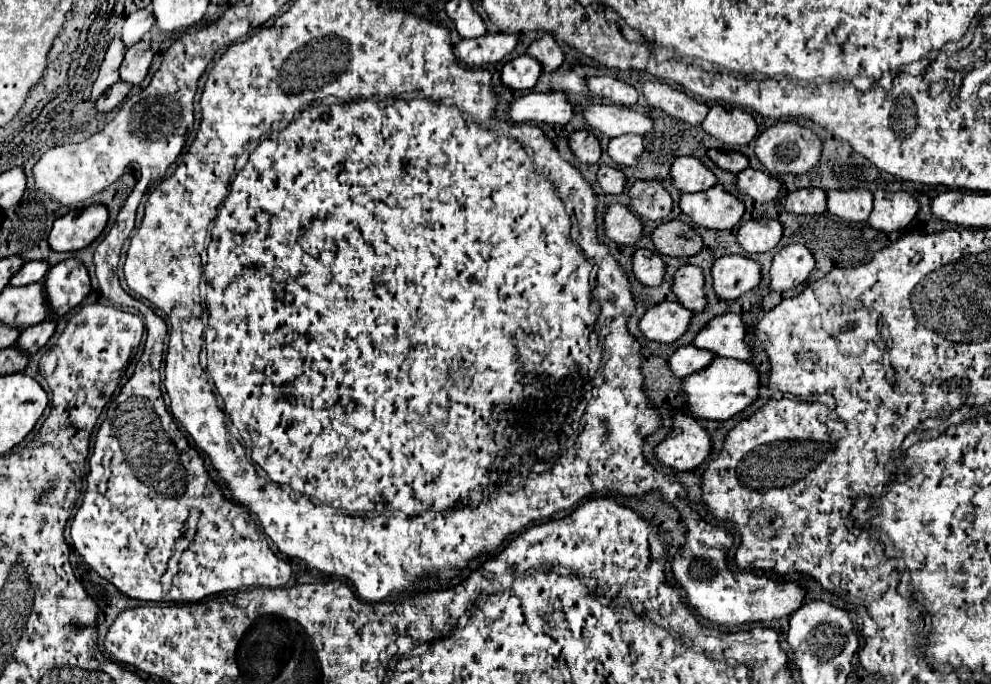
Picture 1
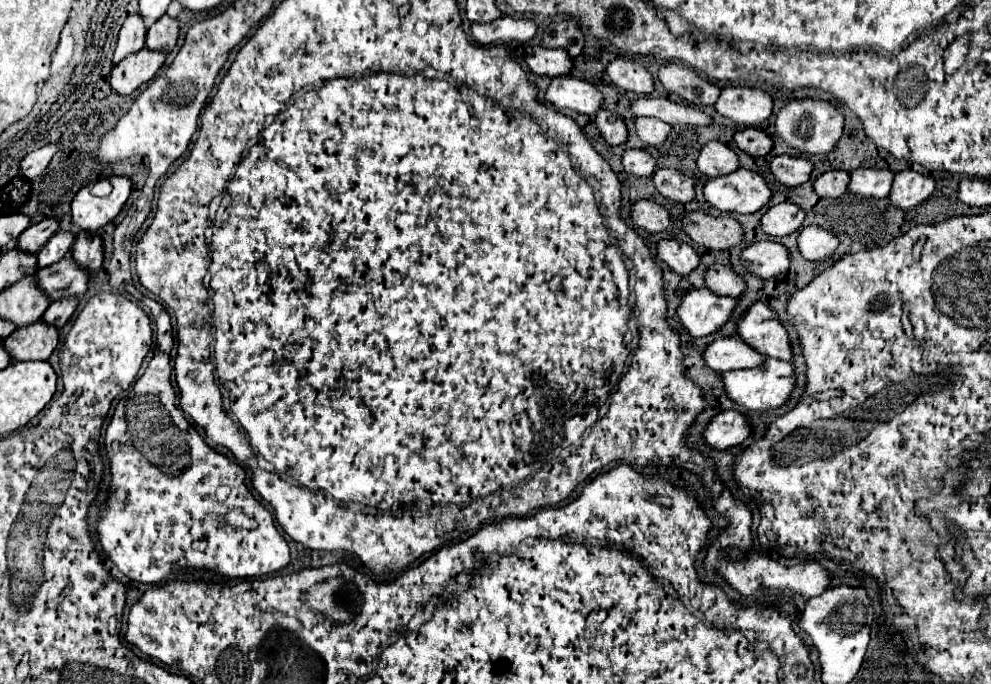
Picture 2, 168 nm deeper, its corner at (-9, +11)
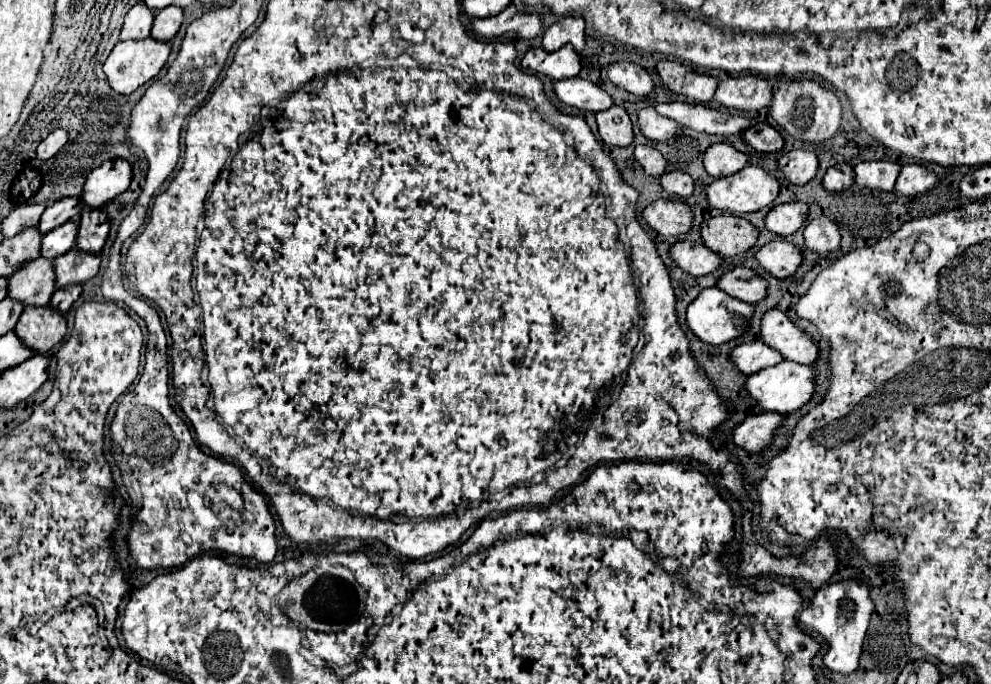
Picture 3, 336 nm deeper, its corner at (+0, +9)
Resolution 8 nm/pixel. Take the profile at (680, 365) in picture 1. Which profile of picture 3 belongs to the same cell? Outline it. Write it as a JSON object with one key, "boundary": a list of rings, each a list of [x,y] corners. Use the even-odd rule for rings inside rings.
{"boundary":[[[755,340],[755,342],[747,342],[747,344],[741,344],[733,350],[733,362],[737,364],[737,368],[751,376],[763,368],[769,368],[769,366],[775,366],[779,362],[783,362],[783,356],[769,348],[767,344]]]}

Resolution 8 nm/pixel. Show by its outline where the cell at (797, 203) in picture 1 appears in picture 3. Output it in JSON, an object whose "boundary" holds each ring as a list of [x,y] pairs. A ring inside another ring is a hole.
{"boundary":[[[835,164],[827,170],[823,178],[823,188],[829,192],[841,192],[847,190],[855,182],[853,178],[853,166],[849,164]]]}

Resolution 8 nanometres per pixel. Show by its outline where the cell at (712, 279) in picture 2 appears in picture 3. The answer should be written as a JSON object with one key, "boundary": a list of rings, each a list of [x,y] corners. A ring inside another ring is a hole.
{"boundary":[[[739,266],[739,268],[727,272],[719,280],[717,288],[725,290],[729,296],[749,302],[749,304],[757,304],[763,298],[767,298],[767,280],[761,278],[755,270],[745,268],[745,266]]]}

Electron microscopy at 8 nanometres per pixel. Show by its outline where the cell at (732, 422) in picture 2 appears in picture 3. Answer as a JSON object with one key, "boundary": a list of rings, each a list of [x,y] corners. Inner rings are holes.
{"boundary":[[[763,412],[759,416],[749,414],[741,426],[735,428],[733,440],[747,452],[765,452],[771,448],[773,434],[785,420],[779,412]]]}

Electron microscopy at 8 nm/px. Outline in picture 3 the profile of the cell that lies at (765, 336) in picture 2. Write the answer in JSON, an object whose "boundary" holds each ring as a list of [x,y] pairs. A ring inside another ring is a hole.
{"boundary":[[[773,308],[763,316],[761,334],[763,342],[779,350],[785,360],[809,366],[819,358],[819,346],[813,342],[813,338],[803,328],[793,324],[779,308]]]}

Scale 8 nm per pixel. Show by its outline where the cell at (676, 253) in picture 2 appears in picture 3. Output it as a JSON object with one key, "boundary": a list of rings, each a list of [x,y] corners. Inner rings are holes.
{"boundary":[[[677,242],[671,248],[671,256],[679,264],[679,268],[693,276],[711,274],[723,264],[723,258],[703,242]]]}

